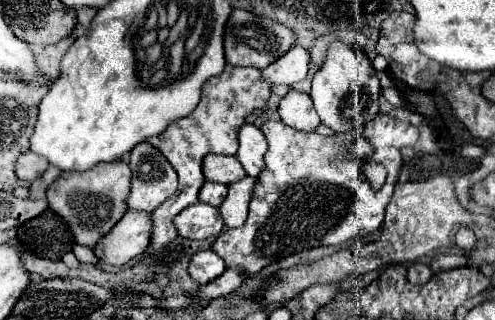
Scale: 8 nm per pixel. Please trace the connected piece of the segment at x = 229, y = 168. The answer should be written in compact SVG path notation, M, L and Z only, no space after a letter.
M208 154L202 162L202 168L204 168L206 180L220 182L220 184L232 184L232 182L242 180L242 176L246 176L246 172L236 156Z

